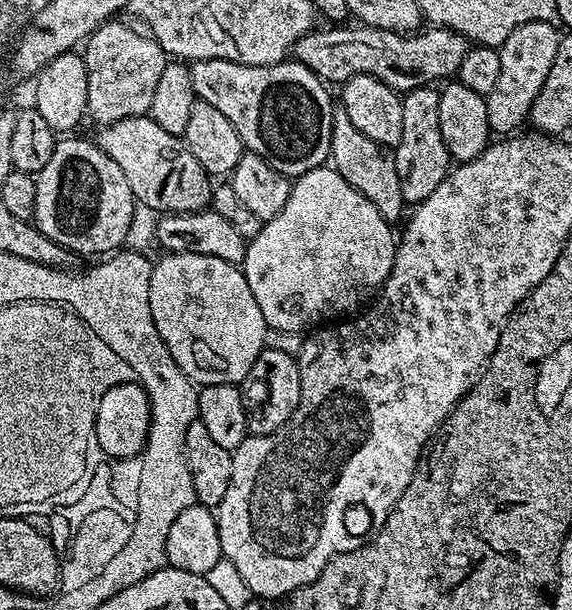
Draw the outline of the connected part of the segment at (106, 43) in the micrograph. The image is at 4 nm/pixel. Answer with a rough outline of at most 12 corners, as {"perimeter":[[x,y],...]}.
{"perimeter":[[112,19],[87,38],[87,117],[151,108],[169,60]]}

